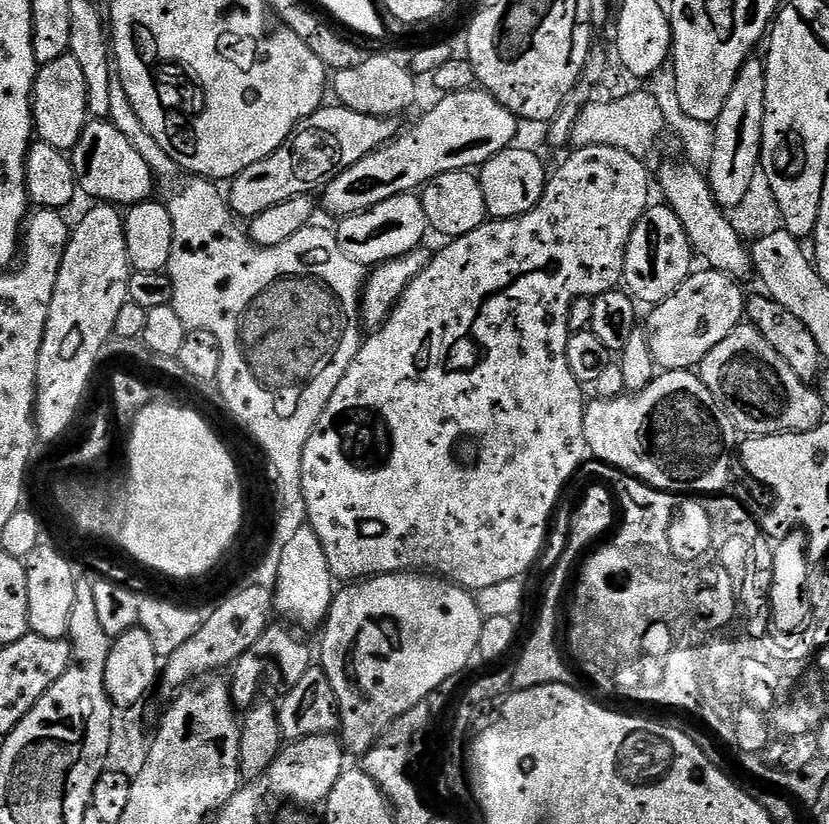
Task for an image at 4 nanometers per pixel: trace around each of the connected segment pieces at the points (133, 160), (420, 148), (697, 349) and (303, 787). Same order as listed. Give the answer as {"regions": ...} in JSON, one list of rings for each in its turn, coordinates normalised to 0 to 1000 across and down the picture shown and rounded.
{"regions":[[[[107,144],[106,152],[99,158],[99,167],[88,177],[84,193],[92,212],[92,226],[116,245],[158,250],[171,248],[185,242],[183,232],[188,228],[189,215],[183,203],[162,182],[157,167],[142,158],[135,147]]],[[[571,104],[556,112],[532,115],[530,120],[531,123],[498,155],[492,155],[489,160],[486,157],[462,180],[449,184],[441,192],[437,192],[437,197],[422,201],[413,211],[396,220],[388,231],[391,235],[388,240],[386,239],[390,254],[392,250],[394,257],[405,262],[404,265],[437,260],[446,255],[446,250],[456,250],[456,245],[466,245],[466,240],[475,240],[491,233],[501,234],[510,229],[513,223],[528,216],[528,211],[578,205],[580,199],[596,192],[596,187],[619,178],[621,170],[618,169],[622,165],[622,150],[625,152],[624,141],[615,133],[610,133],[606,124],[597,121],[583,107]]],[[[858,328],[836,329],[818,352],[797,369],[790,370],[782,383],[779,402],[786,433],[797,448],[807,451],[835,449],[843,444],[852,430],[881,405],[900,383],[900,354],[887,339]]],[[[404,892],[375,893],[344,902],[322,938],[312,943],[314,956],[333,971],[353,971],[353,977],[390,977],[403,959],[408,944],[417,936],[417,909]]]]}

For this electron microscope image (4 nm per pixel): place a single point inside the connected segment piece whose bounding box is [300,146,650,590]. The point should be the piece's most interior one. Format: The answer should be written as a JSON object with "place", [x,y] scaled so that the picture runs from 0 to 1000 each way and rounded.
{"place":[538,540]}

